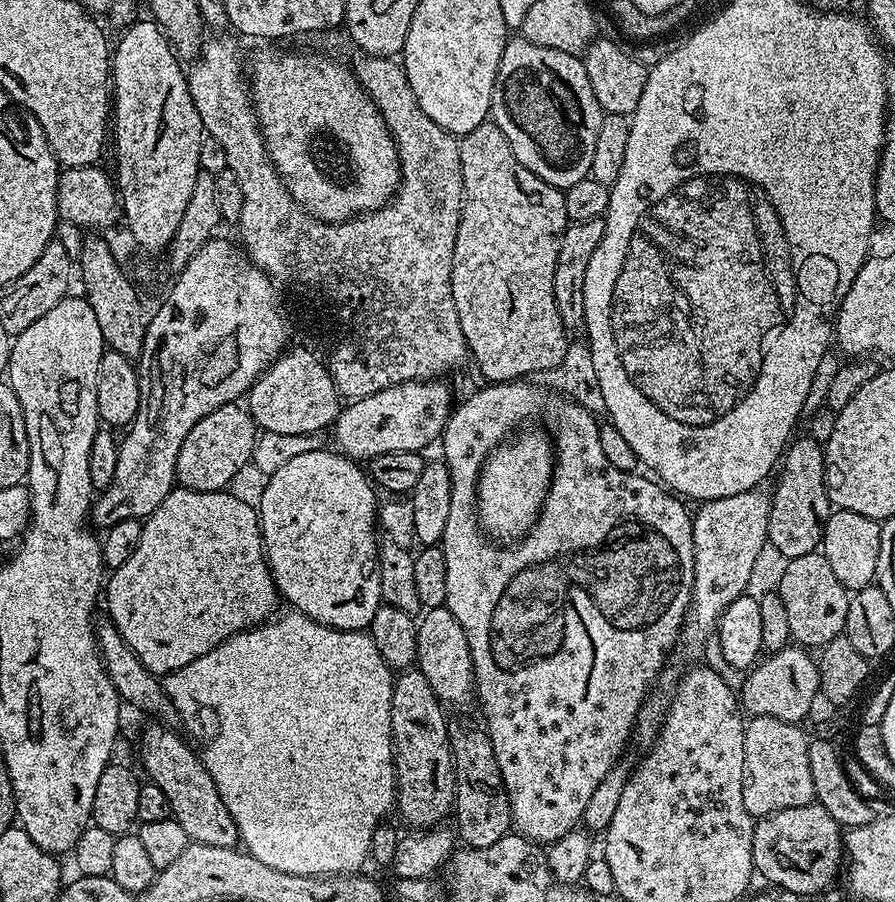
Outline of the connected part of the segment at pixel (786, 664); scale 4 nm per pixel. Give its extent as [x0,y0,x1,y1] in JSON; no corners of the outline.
[738,646,820,724]

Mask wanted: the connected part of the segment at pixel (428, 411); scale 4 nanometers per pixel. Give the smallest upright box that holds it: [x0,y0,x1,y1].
[330,378,454,462]

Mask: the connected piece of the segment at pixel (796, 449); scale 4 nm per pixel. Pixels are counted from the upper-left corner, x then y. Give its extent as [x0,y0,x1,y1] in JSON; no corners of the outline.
[768,438,830,560]

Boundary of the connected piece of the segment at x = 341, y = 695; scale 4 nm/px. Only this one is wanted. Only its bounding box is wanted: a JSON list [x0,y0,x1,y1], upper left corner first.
[162,610,396,876]

